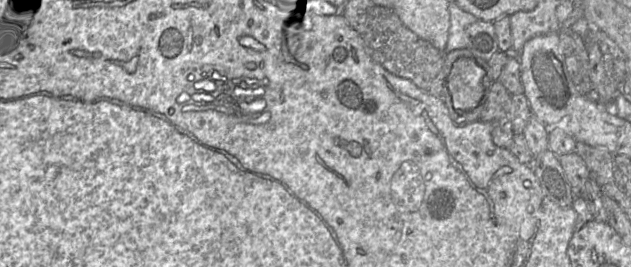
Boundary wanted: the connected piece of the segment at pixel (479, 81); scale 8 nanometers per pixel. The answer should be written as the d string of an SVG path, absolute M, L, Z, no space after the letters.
M460 57L454 62L447 81L455 109L471 111L479 105L485 73L475 58Z

